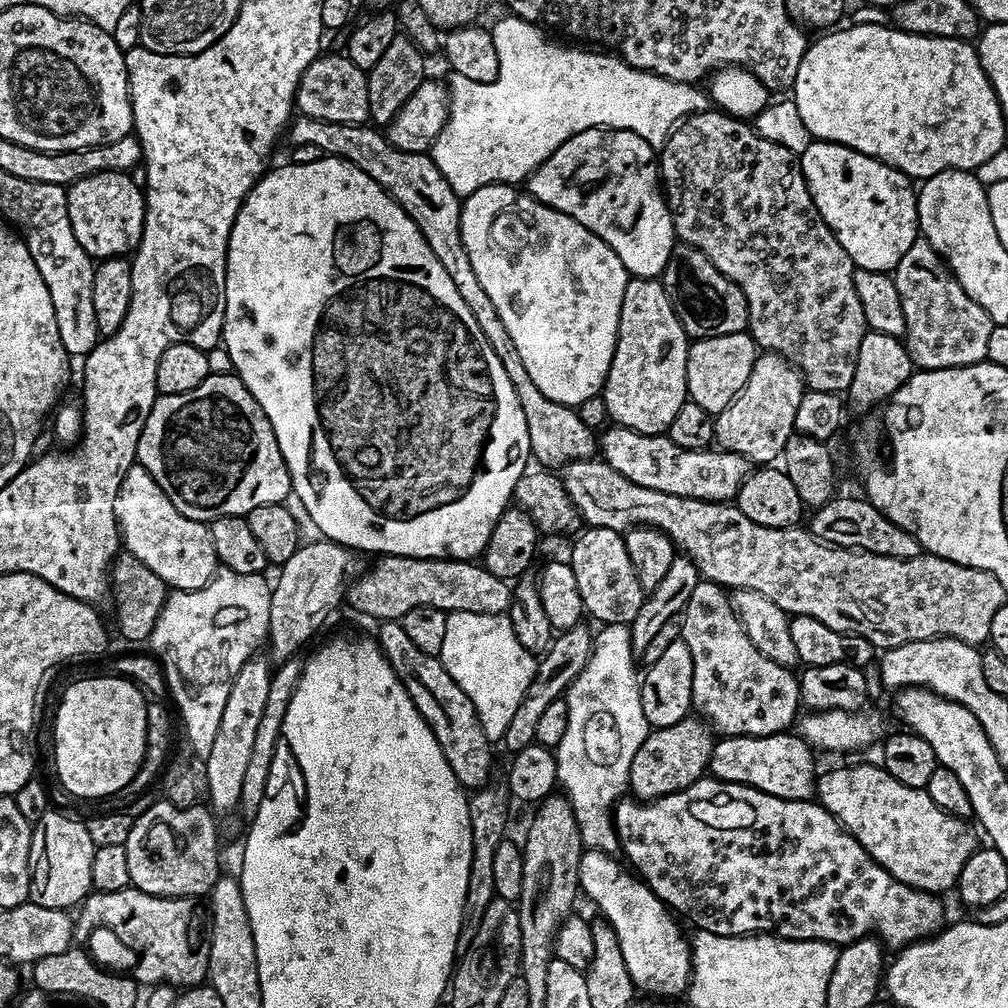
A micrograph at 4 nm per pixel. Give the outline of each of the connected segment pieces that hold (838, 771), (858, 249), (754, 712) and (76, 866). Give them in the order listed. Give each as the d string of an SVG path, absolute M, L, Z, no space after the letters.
M879 763L830 769L825 776L823 773L816 780L814 796L827 812L836 816L837 822L867 850L876 864L898 878L898 882L920 888L923 892L944 894L947 888L955 889L967 859L978 849L977 829L965 817L946 814L946 810L942 810L942 806L936 805L934 798L930 798L927 790L902 786L902 782L898 782L898 778L894 778Z
M813 139L810 146L806 146L806 150L799 153L800 169L808 183L810 194L814 198L814 206L817 212L822 214L822 218L832 227L832 233L838 238L838 242L842 242L842 250L846 250L846 254L850 254L852 263L857 268L865 268L866 270L878 270L879 272L891 273L897 266L898 262L902 262L902 254L906 254L906 250L910 250L910 246L914 246L914 242L918 238L920 231L920 223L918 222L918 210L916 209L916 193L913 181L900 172L897 168L892 168L888 164L884 164L880 160L870 158L866 154L862 154L853 148L847 148L841 144L835 144L829 140Z
M701 578L694 586L694 594L690 594L682 613L680 634L694 662L693 709L717 733L766 736L788 732L793 727L802 708L797 673L766 658L750 642L738 622L729 593L721 584Z
M49 810L32 829L30 842L30 890L28 900L47 908L75 909L93 891L90 865L96 847L90 842L87 823L64 812Z

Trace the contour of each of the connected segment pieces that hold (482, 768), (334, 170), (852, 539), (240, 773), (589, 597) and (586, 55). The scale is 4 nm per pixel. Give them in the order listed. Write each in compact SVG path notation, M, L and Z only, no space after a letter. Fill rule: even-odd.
M385 620L379 625L378 643L384 657L390 662L394 674L406 686L418 714L426 718L430 730L434 730L434 738L438 738L438 746L442 746L442 754L446 762L450 762L450 770L463 784L465 789L475 790L489 783L488 775L492 772L493 741L482 734L482 722L478 722L478 714L474 710L474 702L450 678L446 666L439 656L422 654L414 642L410 642L406 630L402 630L399 620Z
M323 156L318 162L302 162L293 164L285 162L281 168L265 171L260 181L248 191L244 205L238 210L234 218L234 226L228 235L228 256L226 257L226 314L224 315L224 335L222 347L230 354L235 375L250 390L250 394L262 406L270 426L274 430L274 438L278 438L278 450L282 450L282 458L288 467L288 473L292 479L292 491L295 499L300 499L306 515L312 519L312 524L317 528L319 535L326 540L333 540L335 544L341 544L343 548L350 548L357 553L376 552L385 556L409 556L410 558L438 558L439 560L471 560L475 561L481 555L490 538L490 530L494 530L494 522L504 512L504 509L513 503L512 495L518 486L518 478L522 478L530 464L532 447L530 446L530 434L526 430L526 414L522 414L522 406L518 402L518 394L514 394L514 386L510 386L510 378L506 378L506 370L502 370L502 362L494 350L490 350L490 342L486 342L486 334L482 334L482 326L474 322L474 314L470 314L470 306L462 302L462 294L454 286L450 274L446 274L442 262L434 258L434 250L426 246L426 238L414 226L410 214L398 206L398 202L370 174L366 174L358 166L354 166L349 160L343 160L341 156Z
M837 494L830 502L811 513L812 524L810 531L816 539L824 544L832 544L835 548L857 548L860 552L869 552L890 558L914 558L921 555L920 543L902 526L894 526L886 514L882 514L866 498L856 496L843 496Z
M250 659L242 666L242 670L238 670L230 686L230 698L226 698L226 710L222 710L222 722L218 722L214 746L210 746L210 754L204 761L208 800L217 813L228 812L231 808L233 811L240 803L242 781L246 774L246 766L250 766L250 753L254 747L258 722L262 719L266 697L270 694L273 669L269 661L264 660Z
M585 527L573 540L576 541L572 544L570 563L578 581L578 594L582 594L585 613L600 620L601 625L618 623L631 626L638 610L642 610L646 593L638 582L638 574L634 574L634 566L630 566L630 554L626 554L623 535L605 528Z
M504 14L493 26L490 40L491 48L498 54L498 76L485 84L471 81L456 72L452 72L450 78L447 77L448 121L432 143L430 155L438 170L442 170L442 178L446 178L446 182L450 182L450 186L462 198L474 194L474 190L487 184L516 186L527 181L536 167L546 162L546 158L550 158L558 146L562 146L562 142L582 130L630 130L638 134L638 138L646 138L652 148L659 150L685 116L709 111L710 97L707 91L695 84L679 84L664 76L656 76L653 72L643 72L604 50L585 50L580 46L567 48L564 44L555 44L547 35L551 36L539 24Z

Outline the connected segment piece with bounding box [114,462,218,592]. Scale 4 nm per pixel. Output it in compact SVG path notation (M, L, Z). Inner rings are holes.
M139 462L126 470L122 486L118 486L114 510L123 547L134 554L138 562L150 566L150 570L154 570L154 574L158 574L169 589L178 592L198 590L216 575L218 561L214 554L214 542L210 542L208 524L203 520L186 518L186 514L182 514L178 506L166 498L162 486L154 482Z

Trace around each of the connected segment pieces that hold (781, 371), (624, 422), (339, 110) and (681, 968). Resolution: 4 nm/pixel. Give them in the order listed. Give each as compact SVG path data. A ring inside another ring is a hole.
M761 351L750 370L750 378L746 378L744 389L730 402L730 406L726 406L726 410L715 413L715 443L723 451L738 454L756 466L768 466L779 461L783 457L786 442L796 432L794 414L798 414L798 402L802 402L805 391L806 385L800 369L777 352Z
M632 278L622 294L614 358L602 389L609 421L647 436L667 433L674 414L688 399L686 362L690 337L684 333L663 283L656 278Z
M347 54L316 57L302 74L296 91L295 111L301 116L318 118L322 122L342 122L343 124L368 124L370 114L368 73L350 60Z
M598 849L581 851L580 892L596 903L597 910L601 912L599 915L616 932L618 946L635 987L652 998L683 997L692 978L689 937L684 937L683 930L676 925L677 917L668 905L663 904L639 876L615 859L615 855Z

